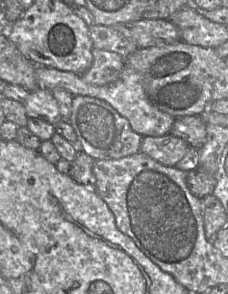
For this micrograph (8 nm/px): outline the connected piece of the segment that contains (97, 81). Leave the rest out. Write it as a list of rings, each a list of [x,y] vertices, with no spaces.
[[[93,48],[93,63],[89,70],[82,76],[90,85],[106,86],[118,80],[125,60],[117,53]]]

